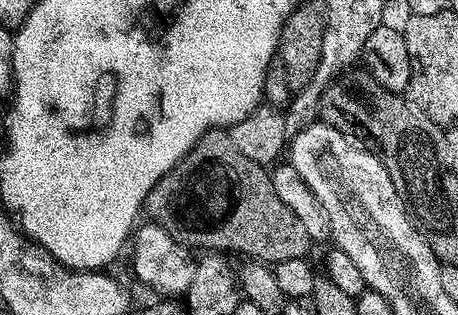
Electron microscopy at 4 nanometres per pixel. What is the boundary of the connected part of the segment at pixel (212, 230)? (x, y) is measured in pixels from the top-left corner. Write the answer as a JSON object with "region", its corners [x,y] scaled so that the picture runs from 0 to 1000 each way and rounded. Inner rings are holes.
{"region":[[[463,413],[450,419],[428,457],[404,486],[325,603],[317,651],[319,683],[334,692],[336,708],[347,711],[402,784],[415,794],[476,794],[489,806],[504,806],[515,787],[522,800],[541,800],[541,816],[566,832],[581,832],[598,844],[614,832],[631,832],[631,819],[664,819],[670,797],[683,784],[672,733],[664,708],[631,654],[607,629],[594,603],[594,549],[581,530],[535,502],[517,463],[509,463],[504,422],[496,413]],[[566,597],[579,597],[581,613],[566,635]],[[513,610],[513,651],[504,673],[496,673],[496,622]]]}

